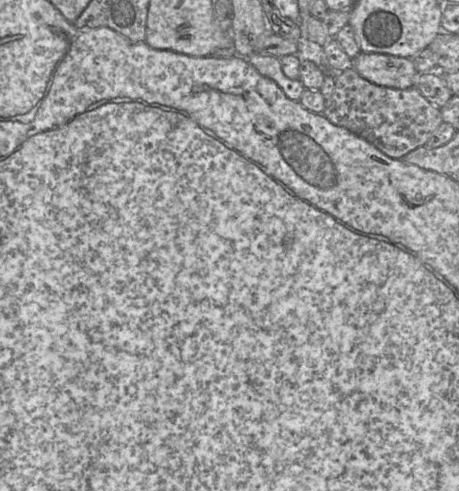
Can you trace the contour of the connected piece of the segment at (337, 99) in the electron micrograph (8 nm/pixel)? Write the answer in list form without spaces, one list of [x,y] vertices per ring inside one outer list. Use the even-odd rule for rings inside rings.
[[[349,68],[330,73],[335,76],[335,89],[326,100],[323,115],[333,124],[344,127],[365,139],[393,159],[424,146],[443,118],[440,108],[431,104],[415,87],[395,89],[369,82]]]

